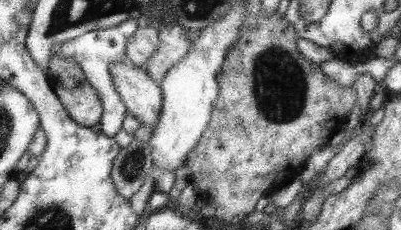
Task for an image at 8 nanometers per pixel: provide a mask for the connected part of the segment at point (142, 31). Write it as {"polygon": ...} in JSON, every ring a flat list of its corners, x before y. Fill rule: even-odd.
{"polygon":[[150,23,146,28,137,28,136,33,129,37,126,44,127,60,136,67,143,68,145,63,152,58,152,53,156,52,160,43,160,30,156,24]]}

